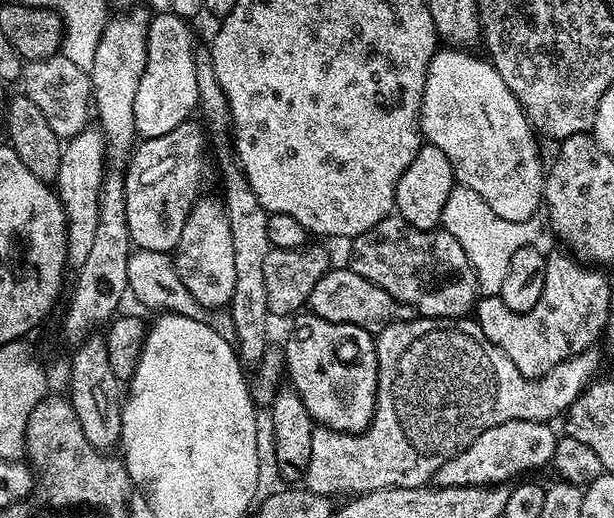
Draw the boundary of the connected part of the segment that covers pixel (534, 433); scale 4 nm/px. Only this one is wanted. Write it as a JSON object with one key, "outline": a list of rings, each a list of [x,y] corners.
{"outline":[[[507,420],[505,424],[495,424],[495,428],[487,428],[483,436],[479,436],[467,449],[459,452],[443,468],[439,468],[435,482],[437,486],[495,486],[509,484],[520,479],[528,470],[537,470],[540,466],[548,467],[555,456],[555,444],[558,431],[552,430],[549,422],[536,422],[535,420]]]}

